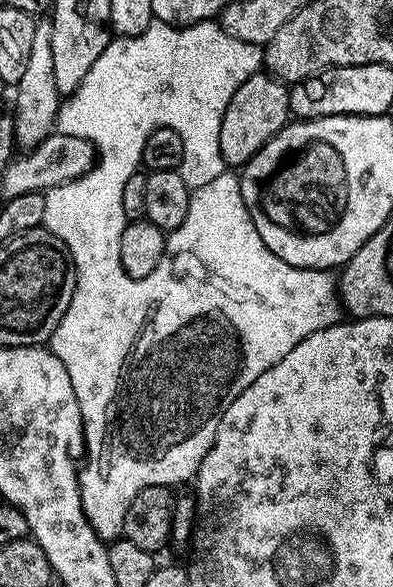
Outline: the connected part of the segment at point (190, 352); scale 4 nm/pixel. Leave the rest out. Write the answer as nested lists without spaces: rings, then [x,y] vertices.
[[[153,20],[149,28],[145,28],[145,32],[137,36],[112,37],[105,52],[97,56],[93,68],[85,72],[85,80],[81,80],[79,87],[60,101],[59,115],[55,118],[56,126],[63,122],[63,129],[59,133],[81,136],[92,142],[95,145],[97,161],[89,173],[82,174],[80,178],[67,182],[64,186],[48,190],[45,194],[43,226],[50,234],[56,234],[65,243],[71,253],[71,259],[75,261],[73,300],[69,300],[69,308],[65,316],[61,316],[61,324],[57,324],[53,332],[49,349],[55,353],[57,360],[61,360],[61,364],[65,364],[65,372],[69,372],[69,380],[73,384],[73,392],[81,408],[85,447],[85,457],[79,471],[81,504],[89,524],[104,540],[115,540],[122,535],[125,512],[129,504],[133,504],[133,496],[137,496],[141,488],[146,486],[175,488],[178,487],[178,482],[190,483],[198,474],[201,460],[205,460],[213,444],[217,424],[225,408],[229,408],[229,404],[233,404],[233,400],[237,400],[237,396],[241,396],[241,392],[245,392],[245,388],[249,388],[249,384],[253,384],[253,380],[257,380],[261,372],[273,368],[282,358],[289,356],[289,352],[293,352],[293,348],[301,344],[301,340],[305,340],[313,332],[329,328],[340,321],[341,303],[336,275],[329,270],[306,270],[297,268],[293,264],[285,264],[285,260],[269,252],[269,248],[265,248],[265,240],[257,236],[255,225],[249,216],[249,208],[245,208],[245,200],[241,200],[241,184],[235,176],[219,177],[192,193],[189,212],[183,223],[167,234],[167,251],[165,256],[161,256],[161,264],[157,264],[152,274],[144,278],[128,278],[121,264],[121,233],[124,232],[129,221],[122,207],[124,188],[138,173],[137,168],[140,169],[142,165],[145,140],[149,140],[147,118],[163,118],[163,110],[225,110],[229,100],[233,100],[233,92],[237,92],[237,88],[241,88],[241,84],[245,84],[245,80],[249,80],[249,76],[256,74],[262,66],[262,46],[237,40],[230,32],[223,29],[222,25],[214,21],[197,22],[194,26],[171,26],[168,22]]]

